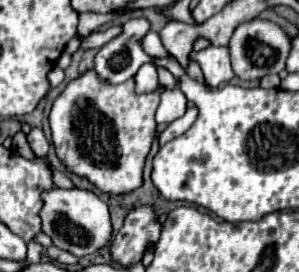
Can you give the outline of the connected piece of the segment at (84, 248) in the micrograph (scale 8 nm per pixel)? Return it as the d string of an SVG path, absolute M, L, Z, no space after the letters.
M51 188L41 192L41 200L41 230L53 240L57 248L67 250L75 256L87 256L99 250L101 246L107 246L107 242L111 240L113 230L109 222L109 208L97 194L83 188Z

